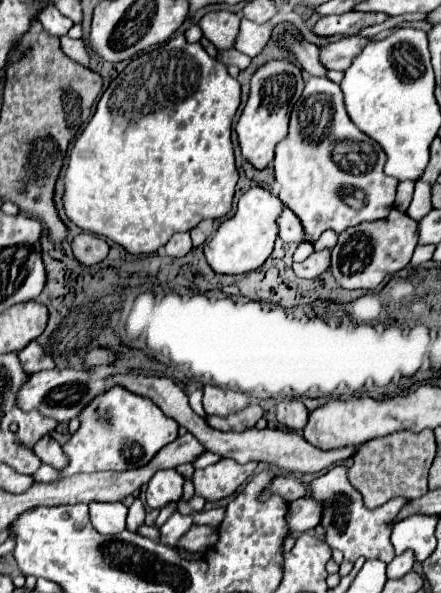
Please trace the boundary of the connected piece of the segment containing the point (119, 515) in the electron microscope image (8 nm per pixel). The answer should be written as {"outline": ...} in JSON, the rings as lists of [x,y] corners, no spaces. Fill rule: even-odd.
{"outline":[[[120,502],[90,504],[90,522],[100,534],[120,534],[126,530],[128,508]]]}

